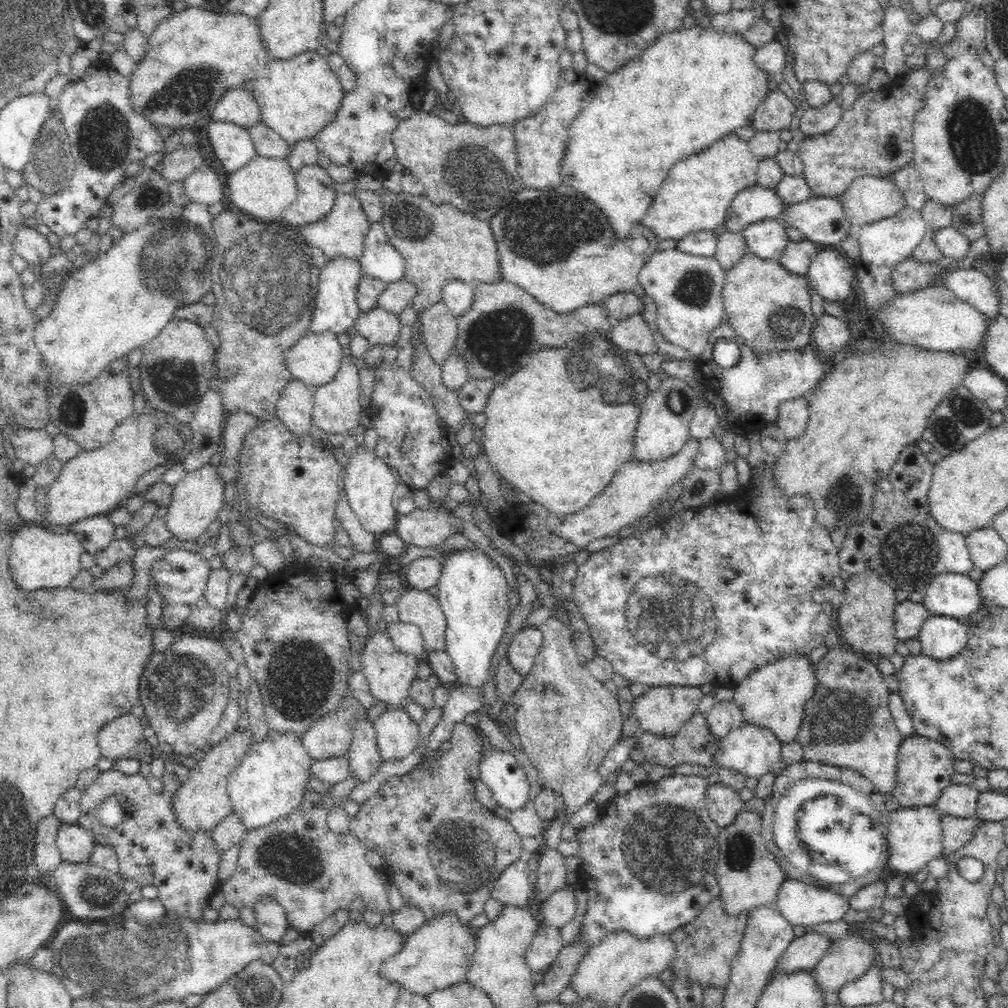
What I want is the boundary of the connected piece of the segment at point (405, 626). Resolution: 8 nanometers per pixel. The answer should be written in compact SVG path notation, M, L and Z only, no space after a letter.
M399 621L387 625L387 631L394 641L396 651L414 654L420 661L425 659L428 651L417 624Z

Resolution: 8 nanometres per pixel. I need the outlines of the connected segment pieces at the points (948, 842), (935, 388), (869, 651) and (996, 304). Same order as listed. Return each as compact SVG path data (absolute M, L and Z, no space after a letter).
M940 814L938 817L942 823L942 856L950 856L966 842L970 842L974 838L974 830L980 826L980 819L977 816L958 818Z
M881 336L882 344L878 350L872 352L860 352L860 354L845 354L838 359L820 380L818 386L813 388L811 392L806 394L809 402L809 419L806 430L795 439L782 439L782 454L778 460L771 461L774 466L774 481L776 481L776 489L784 495L784 497L808 497L812 501L814 512L816 512L816 523L820 527L825 527L828 533L840 531L842 533L850 531L852 526L868 525L871 522L871 515L874 510L873 497L877 490L877 485L886 479L886 475L891 472L897 458L901 456L903 448L910 443L917 443L923 434L923 430L927 425L927 418L934 412L934 409L942 402L942 399L956 387L963 384L965 374L972 368L970 360L964 356L966 352L946 352L932 351L928 349L915 348L910 345L895 342L893 339Z
M872 569L851 575L845 584L837 618L846 645L856 652L866 653L872 659L890 657L895 652L894 646L898 641L894 626L894 608L899 604L895 596L896 590L880 579L880 575Z
M951 266L940 276L940 284L954 291L954 295L970 303L989 319L1000 310L1000 291L996 281L980 269L959 269Z

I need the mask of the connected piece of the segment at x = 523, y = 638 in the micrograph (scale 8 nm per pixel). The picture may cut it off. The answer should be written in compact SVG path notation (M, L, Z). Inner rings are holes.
M524 625L513 636L512 642L508 645L507 657L516 672L526 675L532 670L542 642L543 634L538 627Z

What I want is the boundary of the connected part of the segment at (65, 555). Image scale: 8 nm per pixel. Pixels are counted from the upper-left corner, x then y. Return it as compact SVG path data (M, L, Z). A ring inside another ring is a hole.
M24 523L13 534L10 544L9 571L24 592L42 588L68 588L81 569L80 556L85 552L73 532L54 532L45 523Z

